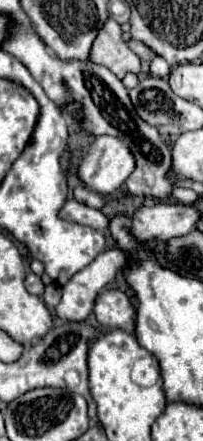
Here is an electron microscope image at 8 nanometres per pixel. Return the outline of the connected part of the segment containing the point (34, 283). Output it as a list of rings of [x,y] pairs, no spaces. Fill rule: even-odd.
[[[29,273],[27,279],[25,279],[25,287],[29,293],[33,295],[41,295],[43,293],[43,283],[41,283],[41,277],[37,277],[35,273]]]

